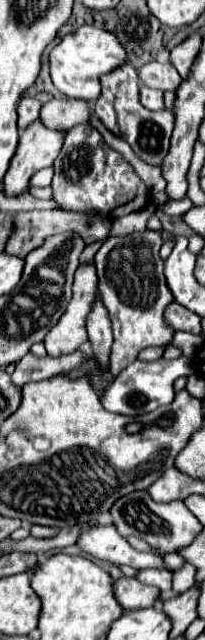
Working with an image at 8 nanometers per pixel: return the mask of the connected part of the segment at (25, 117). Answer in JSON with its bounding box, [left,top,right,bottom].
[18,97,42,131]

